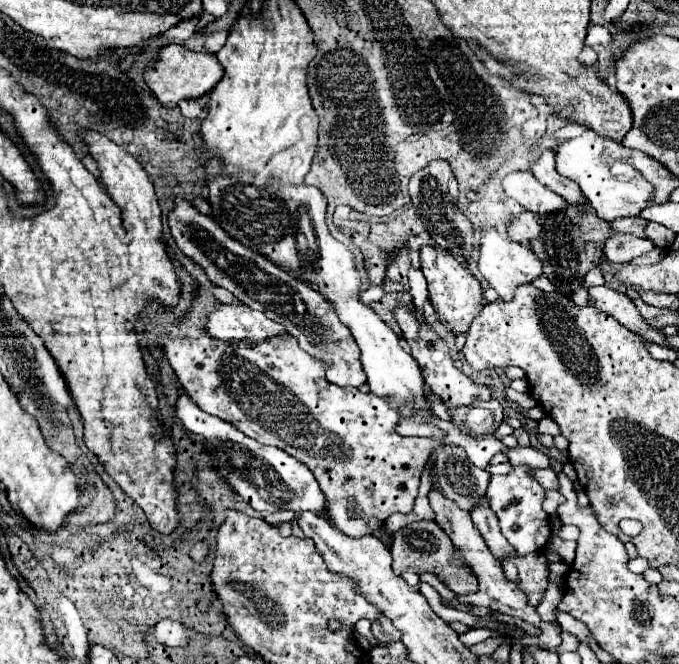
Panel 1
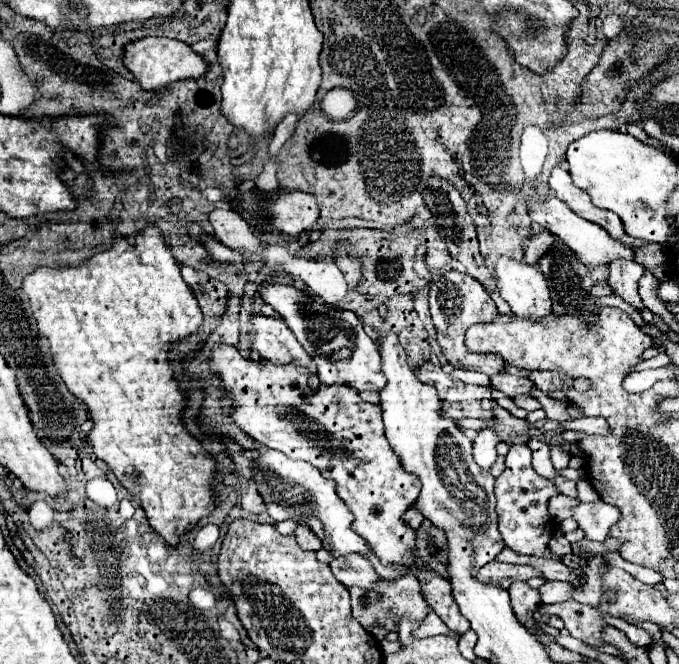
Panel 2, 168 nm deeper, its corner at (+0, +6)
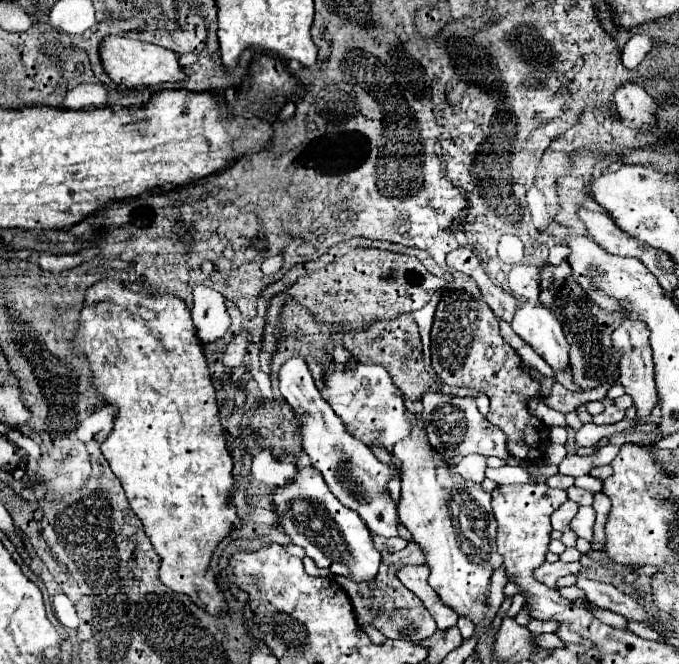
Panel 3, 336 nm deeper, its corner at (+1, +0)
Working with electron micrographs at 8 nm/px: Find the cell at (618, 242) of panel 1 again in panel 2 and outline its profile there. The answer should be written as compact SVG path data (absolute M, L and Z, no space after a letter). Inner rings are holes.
M618 260L616 264L610 264L610 278L608 284L624 302L634 306L638 312L644 310L642 298L638 294L638 280L644 274L644 266L630 260Z

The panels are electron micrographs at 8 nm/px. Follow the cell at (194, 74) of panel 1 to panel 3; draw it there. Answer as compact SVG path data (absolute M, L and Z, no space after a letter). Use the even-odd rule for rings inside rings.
M109 36L99 46L101 62L105 66L105 72L115 84L123 84L127 88L137 86L155 86L163 82L181 82L185 78L183 66L179 64L179 56L173 50L167 50L163 46L121 38L121 36Z

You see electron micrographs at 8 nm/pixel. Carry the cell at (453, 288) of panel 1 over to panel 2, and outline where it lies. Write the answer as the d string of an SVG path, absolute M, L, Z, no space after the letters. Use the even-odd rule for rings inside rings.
M446 272L440 280L430 284L430 312L432 312L434 326L436 326L436 340L442 348L442 354L454 368L476 370L476 372L484 372L488 376L494 376L494 374L500 374L506 370L504 360L500 356L476 354L464 346L464 334L470 326L492 322L498 316L496 304L492 302L490 294L482 288L482 284L478 280L474 280L472 276L464 276L460 272Z

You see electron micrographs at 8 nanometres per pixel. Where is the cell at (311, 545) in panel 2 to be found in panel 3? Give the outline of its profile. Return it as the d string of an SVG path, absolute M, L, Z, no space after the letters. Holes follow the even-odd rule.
M308 556L303 558L303 564L305 567L306 572L311 576L323 576L326 578L333 578L333 573L330 570L327 570L327 568L318 568L314 561L309 558Z

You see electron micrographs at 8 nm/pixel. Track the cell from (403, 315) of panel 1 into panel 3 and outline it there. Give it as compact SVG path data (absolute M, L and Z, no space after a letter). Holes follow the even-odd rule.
M441 392L423 394L423 414L421 420L425 424L431 446L447 454L447 458L467 456L467 454L483 454L483 456L499 456L505 458L505 434L499 432L497 426L491 426L487 418L477 410L475 400L471 396L451 396Z

